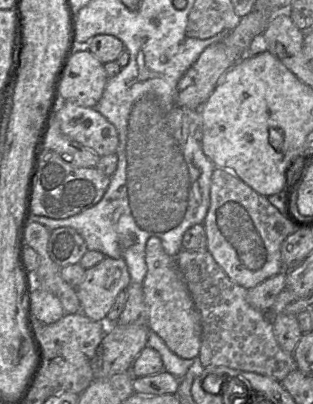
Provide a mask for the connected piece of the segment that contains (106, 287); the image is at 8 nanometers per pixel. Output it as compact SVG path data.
M105 257L86 269L84 280L76 289L81 313L91 320L105 323L117 295L126 290L130 283L125 261Z

